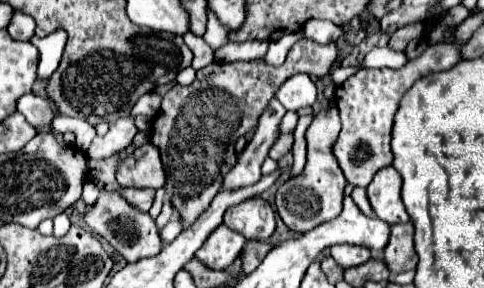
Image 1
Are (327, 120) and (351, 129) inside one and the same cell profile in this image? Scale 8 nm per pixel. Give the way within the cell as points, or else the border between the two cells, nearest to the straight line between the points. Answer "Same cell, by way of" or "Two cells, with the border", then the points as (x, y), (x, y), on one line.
Two cells, with the border (334, 102), (339, 109), (341, 131), (334, 146), (331, 146), (331, 152), (334, 154), (339, 168), (343, 171), (347, 183)

